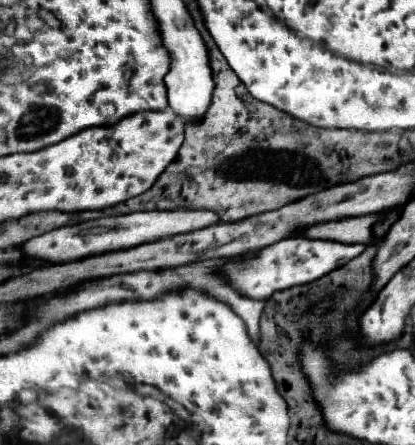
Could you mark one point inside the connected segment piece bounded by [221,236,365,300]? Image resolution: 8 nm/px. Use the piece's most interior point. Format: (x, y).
(296, 260)

